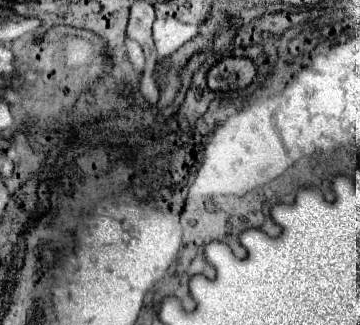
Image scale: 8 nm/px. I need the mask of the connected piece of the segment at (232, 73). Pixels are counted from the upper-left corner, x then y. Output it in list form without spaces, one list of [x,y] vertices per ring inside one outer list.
[[[223,58],[207,74],[207,84],[213,92],[241,90],[255,78],[255,66],[249,58]]]

